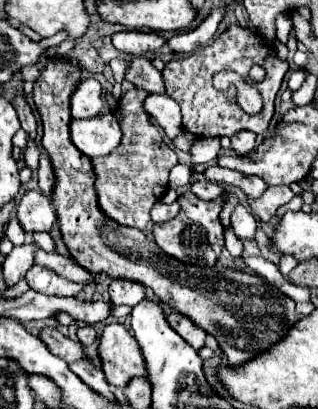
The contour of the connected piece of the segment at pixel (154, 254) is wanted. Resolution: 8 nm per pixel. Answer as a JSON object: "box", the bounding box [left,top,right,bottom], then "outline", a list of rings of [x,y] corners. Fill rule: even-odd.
{"box":[34,59,298,365],"outline":[[[46,59],[46,63],[48,67],[34,83],[34,101],[44,125],[42,147],[48,151],[56,173],[52,203],[56,207],[64,243],[74,261],[90,273],[104,273],[112,279],[128,279],[150,287],[162,303],[168,303],[174,311],[188,315],[194,325],[210,333],[218,341],[230,365],[242,365],[282,339],[298,319],[294,313],[296,303],[282,295],[266,279],[256,273],[244,273],[230,267],[216,269],[176,261],[140,229],[116,225],[100,211],[94,191],[92,163],[74,147],[68,129],[72,119],[70,95],[76,89],[82,71],[62,59]]]}

